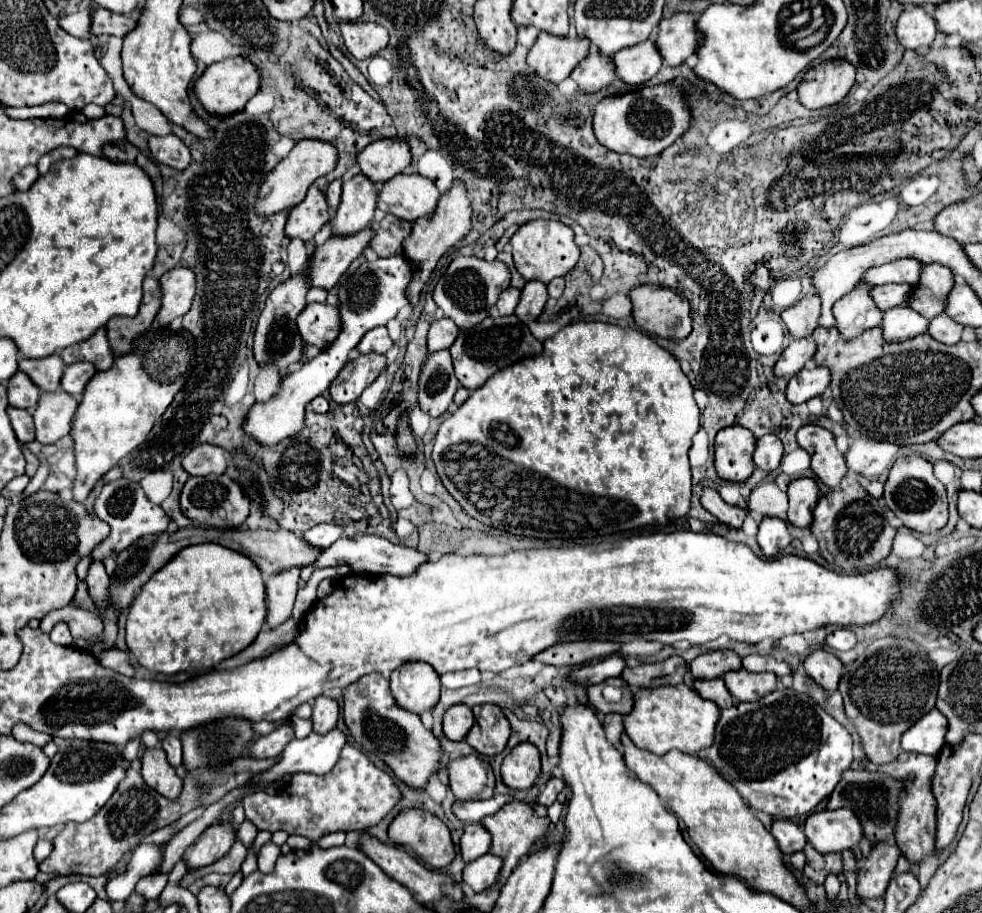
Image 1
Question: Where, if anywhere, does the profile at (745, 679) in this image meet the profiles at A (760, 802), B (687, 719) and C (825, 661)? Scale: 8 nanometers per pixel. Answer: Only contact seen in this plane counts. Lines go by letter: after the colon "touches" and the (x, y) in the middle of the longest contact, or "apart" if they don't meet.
A: touches (757, 699)
B: apart
C: apart

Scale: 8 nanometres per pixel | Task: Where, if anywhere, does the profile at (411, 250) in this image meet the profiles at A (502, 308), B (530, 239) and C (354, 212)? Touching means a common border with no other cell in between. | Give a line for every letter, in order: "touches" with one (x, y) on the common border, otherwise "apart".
A: apart
B: apart
C: apart

